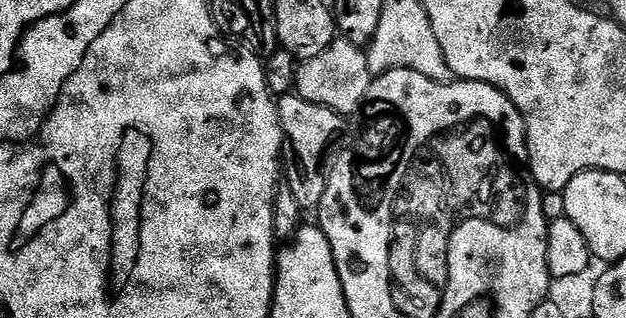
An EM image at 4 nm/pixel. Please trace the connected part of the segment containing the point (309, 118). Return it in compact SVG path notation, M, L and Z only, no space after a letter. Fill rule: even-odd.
M296 94L278 96L276 101L279 126L285 139L283 182L291 186L291 194L295 194L302 210L315 210L321 205L323 190L327 190L327 178L333 164L346 147L346 117L335 110L327 110L327 106L315 106L315 102L307 102Z

